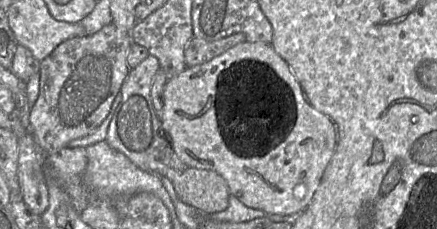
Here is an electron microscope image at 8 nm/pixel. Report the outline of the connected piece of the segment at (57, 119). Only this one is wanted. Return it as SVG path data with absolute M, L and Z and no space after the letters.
M112 22L96 33L62 42L40 61L39 95L29 115L31 132L44 154L67 147L71 141L91 134L106 119L130 72L127 56L132 43L130 33Z

